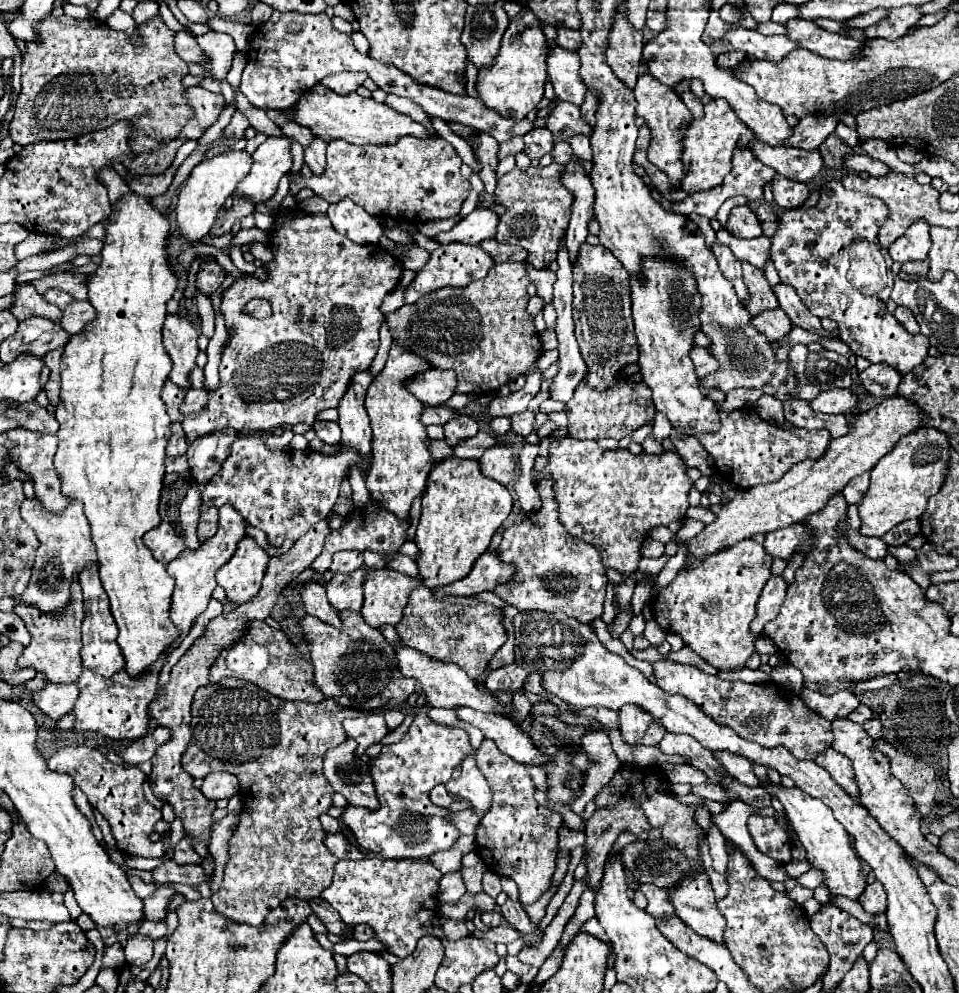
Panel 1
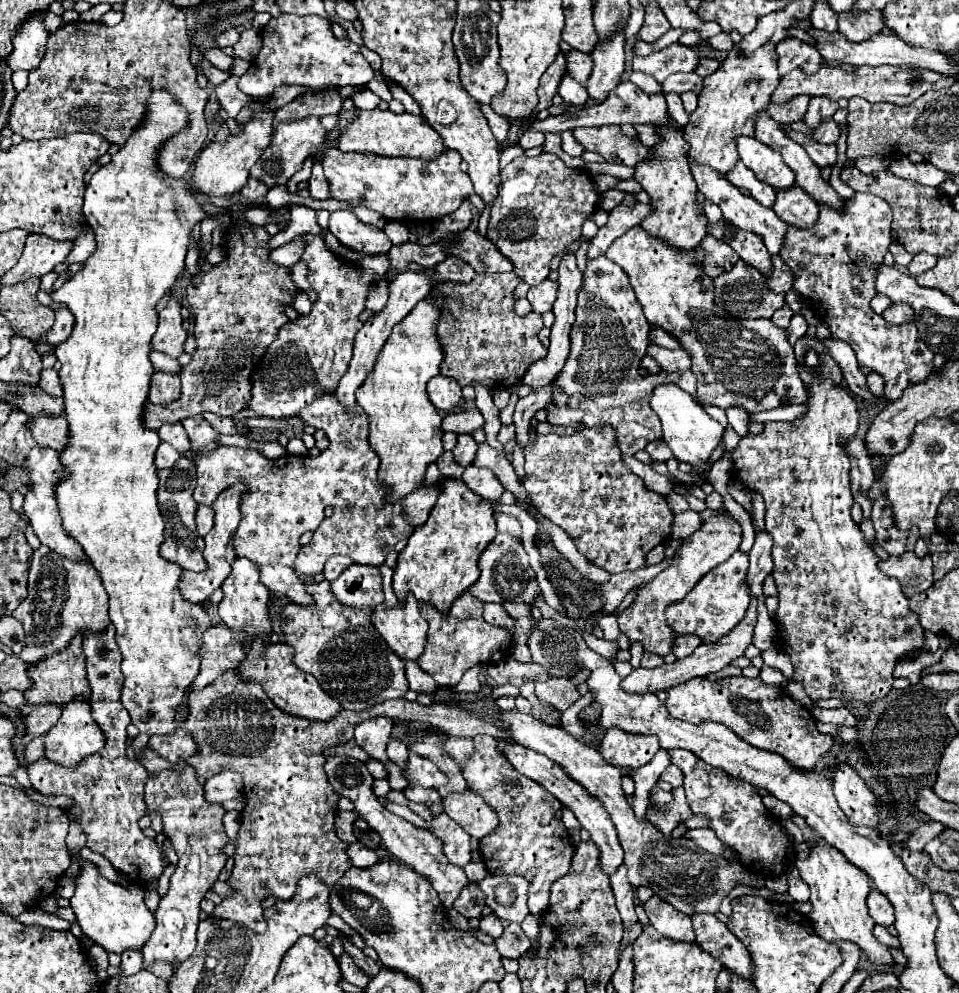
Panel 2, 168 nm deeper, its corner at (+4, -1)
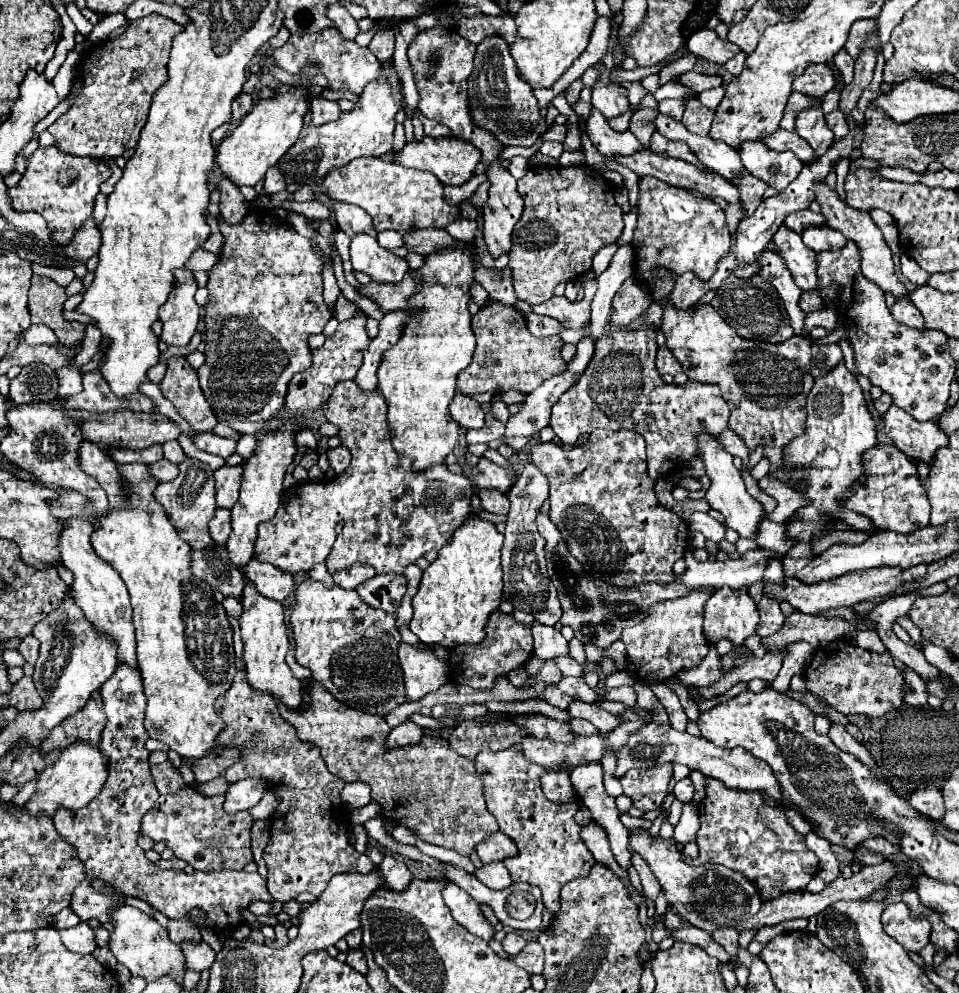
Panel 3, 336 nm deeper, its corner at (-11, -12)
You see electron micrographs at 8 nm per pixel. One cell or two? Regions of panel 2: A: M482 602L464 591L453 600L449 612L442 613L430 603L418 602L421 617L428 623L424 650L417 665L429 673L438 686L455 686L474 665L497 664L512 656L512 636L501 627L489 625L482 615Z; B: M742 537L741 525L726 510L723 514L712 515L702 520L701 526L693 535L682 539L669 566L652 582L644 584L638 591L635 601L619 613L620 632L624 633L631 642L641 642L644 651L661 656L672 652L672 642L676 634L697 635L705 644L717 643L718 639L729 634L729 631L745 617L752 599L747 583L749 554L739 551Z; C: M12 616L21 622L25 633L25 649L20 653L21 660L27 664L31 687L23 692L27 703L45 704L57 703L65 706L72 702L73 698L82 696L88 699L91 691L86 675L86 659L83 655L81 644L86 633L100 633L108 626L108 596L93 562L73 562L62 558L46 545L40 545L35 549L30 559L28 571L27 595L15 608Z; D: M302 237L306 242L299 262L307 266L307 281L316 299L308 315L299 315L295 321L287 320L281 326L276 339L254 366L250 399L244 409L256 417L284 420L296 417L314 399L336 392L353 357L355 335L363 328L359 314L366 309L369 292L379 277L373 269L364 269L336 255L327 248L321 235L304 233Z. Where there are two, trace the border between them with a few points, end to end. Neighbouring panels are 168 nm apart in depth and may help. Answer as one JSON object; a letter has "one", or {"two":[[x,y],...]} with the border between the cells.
{"A":"one","B":{"two":[[738,549],[709,570],[683,598],[673,601],[664,610],[668,626],[676,633]]},"C":{"two":[[82,637],[76,636],[63,649],[51,653],[27,666]]},"D":"one"}

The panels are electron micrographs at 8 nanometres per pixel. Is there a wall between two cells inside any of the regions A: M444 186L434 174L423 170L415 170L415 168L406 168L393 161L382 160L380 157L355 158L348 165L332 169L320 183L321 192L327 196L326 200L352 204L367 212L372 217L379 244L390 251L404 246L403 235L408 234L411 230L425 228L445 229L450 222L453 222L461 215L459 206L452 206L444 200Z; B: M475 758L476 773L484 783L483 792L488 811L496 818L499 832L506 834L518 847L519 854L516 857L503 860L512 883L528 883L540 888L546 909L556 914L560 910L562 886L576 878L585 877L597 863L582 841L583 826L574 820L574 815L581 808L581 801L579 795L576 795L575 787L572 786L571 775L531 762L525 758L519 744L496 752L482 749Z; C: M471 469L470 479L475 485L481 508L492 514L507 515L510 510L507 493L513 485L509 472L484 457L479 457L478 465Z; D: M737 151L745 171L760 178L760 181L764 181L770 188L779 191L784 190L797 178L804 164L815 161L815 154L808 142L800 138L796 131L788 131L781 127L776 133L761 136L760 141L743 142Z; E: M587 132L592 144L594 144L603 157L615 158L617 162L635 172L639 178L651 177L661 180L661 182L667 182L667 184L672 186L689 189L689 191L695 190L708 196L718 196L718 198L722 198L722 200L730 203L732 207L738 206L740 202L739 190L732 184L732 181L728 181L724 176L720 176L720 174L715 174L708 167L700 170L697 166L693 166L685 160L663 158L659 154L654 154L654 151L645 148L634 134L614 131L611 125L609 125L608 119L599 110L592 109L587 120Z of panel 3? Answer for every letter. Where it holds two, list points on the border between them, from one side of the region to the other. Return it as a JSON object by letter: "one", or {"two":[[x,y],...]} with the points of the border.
{"A":{"two":[[377,233],[384,229],[391,229],[403,234]]},"B":{"two":[[551,770],[547,770],[539,777],[543,793],[551,801],[574,799],[579,803]]},"C":{"two":[[476,492],[480,489],[498,489],[506,494]]},"D":{"two":[[760,141],[776,151],[789,150],[804,163]]},"E":{"two":[[645,148],[632,154],[618,155],[615,158]]}}

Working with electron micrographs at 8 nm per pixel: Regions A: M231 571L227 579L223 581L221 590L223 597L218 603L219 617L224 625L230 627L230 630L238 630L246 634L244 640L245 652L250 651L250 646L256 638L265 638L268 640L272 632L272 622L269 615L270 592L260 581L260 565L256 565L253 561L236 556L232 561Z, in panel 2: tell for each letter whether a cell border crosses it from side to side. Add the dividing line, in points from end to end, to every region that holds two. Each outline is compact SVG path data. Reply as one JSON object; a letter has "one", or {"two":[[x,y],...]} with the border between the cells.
{"A":"one"}

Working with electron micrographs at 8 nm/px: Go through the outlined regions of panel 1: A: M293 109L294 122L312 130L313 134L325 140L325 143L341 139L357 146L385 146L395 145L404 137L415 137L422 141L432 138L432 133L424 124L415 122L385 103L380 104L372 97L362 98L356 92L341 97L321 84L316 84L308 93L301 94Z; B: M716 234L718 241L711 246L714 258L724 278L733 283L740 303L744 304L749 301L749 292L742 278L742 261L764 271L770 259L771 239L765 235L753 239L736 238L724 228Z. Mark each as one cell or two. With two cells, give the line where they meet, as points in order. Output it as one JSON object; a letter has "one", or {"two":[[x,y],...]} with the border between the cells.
{"A":"one","B":{"two":[[718,242],[724,243],[741,261]]}}

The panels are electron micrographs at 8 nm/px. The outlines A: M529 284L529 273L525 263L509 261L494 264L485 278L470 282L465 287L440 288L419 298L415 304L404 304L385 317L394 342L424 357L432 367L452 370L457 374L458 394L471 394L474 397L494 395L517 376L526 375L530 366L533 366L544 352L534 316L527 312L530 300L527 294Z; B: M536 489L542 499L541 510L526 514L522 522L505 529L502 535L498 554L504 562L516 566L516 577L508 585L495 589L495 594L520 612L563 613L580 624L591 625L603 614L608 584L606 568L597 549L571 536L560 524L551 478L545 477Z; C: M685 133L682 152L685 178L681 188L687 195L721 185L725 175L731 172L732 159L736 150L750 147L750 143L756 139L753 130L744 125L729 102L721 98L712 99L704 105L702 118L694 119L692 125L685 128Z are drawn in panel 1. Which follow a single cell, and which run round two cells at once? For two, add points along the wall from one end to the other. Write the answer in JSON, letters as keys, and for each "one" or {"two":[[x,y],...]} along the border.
{"A":"one","B":"one","C":"one"}

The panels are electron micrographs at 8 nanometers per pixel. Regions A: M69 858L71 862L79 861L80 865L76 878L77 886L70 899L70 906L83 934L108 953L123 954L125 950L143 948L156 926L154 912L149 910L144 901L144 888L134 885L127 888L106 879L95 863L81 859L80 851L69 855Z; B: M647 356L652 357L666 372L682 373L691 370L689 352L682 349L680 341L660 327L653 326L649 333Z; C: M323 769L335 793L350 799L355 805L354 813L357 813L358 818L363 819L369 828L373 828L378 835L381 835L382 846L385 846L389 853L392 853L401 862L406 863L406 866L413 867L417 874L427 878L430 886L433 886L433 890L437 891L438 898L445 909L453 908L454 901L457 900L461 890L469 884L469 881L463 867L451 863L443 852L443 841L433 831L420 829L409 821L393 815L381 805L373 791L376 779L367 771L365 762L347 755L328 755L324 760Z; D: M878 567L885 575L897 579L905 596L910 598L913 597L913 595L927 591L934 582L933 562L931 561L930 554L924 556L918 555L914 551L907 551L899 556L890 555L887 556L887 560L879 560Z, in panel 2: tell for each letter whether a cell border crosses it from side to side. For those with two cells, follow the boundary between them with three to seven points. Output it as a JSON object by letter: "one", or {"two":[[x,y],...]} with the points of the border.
{"A":"one","B":{"two":[[650,343],[652,342],[671,350],[681,348]]},"C":"one","D":"one"}

